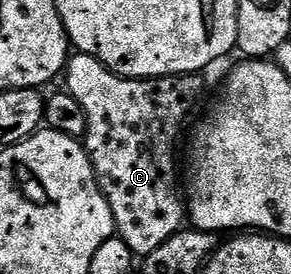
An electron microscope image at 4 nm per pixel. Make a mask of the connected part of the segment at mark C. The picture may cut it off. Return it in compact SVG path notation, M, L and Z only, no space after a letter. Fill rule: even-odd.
M78 53L72 54L70 58L68 58L67 66L65 68L65 80L67 79L67 87L65 87L66 94L73 96L73 98L77 101L77 105L81 105L81 109L85 109L85 117L87 118L87 133L85 136L85 146L87 149L87 155L91 158L91 164L93 165L93 169L95 170L95 176L97 177L97 181L99 182L99 187L103 191L103 196L107 198L109 201L109 209L113 209L113 221L115 222L115 230L117 232L118 238L123 239L125 245L129 247L135 257L146 257L147 255L153 253L155 249L162 245L168 238L174 235L177 231L180 230L181 224L179 222L184 222L185 219L185 203L181 198L181 187L175 184L175 146L179 143L179 134L183 131L183 122L187 119L187 114L190 113L191 110L195 107L195 102L199 99L199 94L203 91L203 83L198 74L194 75L166 75L163 79L125 79L122 75L115 75L110 71L108 67L105 65L101 65L101 61L97 61L93 57L89 57L88 55L80 55Z

